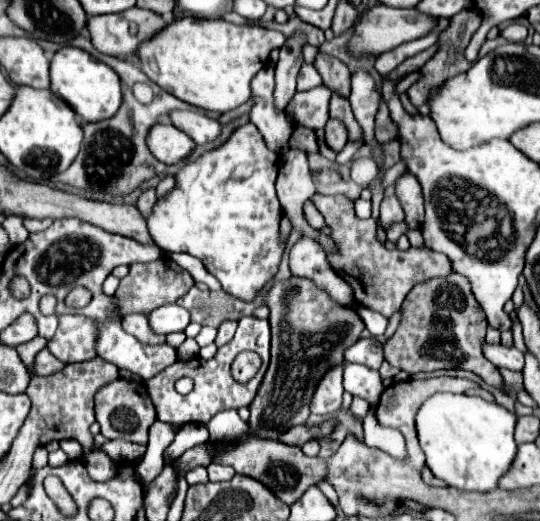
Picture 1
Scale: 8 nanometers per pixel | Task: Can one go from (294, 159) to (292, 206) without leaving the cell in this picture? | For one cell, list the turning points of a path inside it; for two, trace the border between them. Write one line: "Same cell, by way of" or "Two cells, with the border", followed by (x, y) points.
Same cell, by way of (295, 183)

